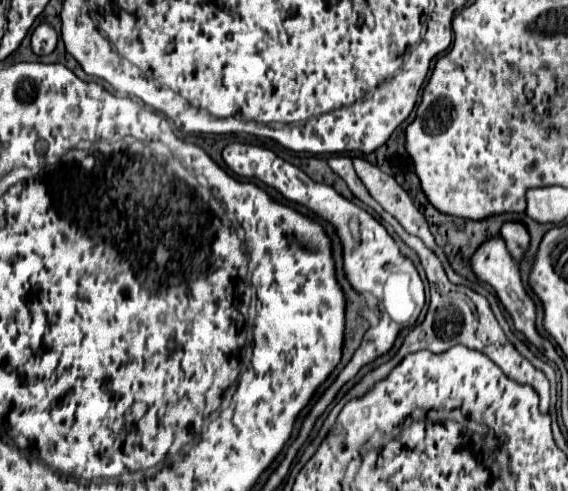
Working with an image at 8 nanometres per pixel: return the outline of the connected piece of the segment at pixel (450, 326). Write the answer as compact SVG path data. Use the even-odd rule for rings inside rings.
M331 156L327 162L329 162L331 170L333 170L335 174L339 174L339 176L347 182L347 186L349 186L351 192L353 192L363 204L371 206L385 222L389 222L389 224L395 228L395 232L401 236L401 240L403 240L409 248L413 248L413 250L419 254L421 266L423 266L423 270L425 270L425 274L427 274L429 286L431 286L431 304L429 304L429 310L427 310L425 320L423 320L419 326L415 326L415 328L407 334L407 338L405 338L401 350L399 350L387 364L383 364L383 366L375 368L371 374L367 374L359 384L355 384L355 386L331 408L331 416L335 418L337 412L341 412L343 404L347 404L349 400L355 400L355 398L365 396L377 382L381 382L383 378L387 378L389 372L391 372L407 354L413 354L413 352L419 352L419 350L429 350L429 352L433 352L433 354L443 354L443 352L447 352L453 344L463 344L463 346L467 346L467 348L471 348L471 350L479 350L479 352L487 354L487 356L505 372L507 378L515 380L517 384L529 384L529 386L539 394L539 412L545 414L547 408L549 408L549 382L547 382L545 374L539 372L537 368L533 368L531 362L525 360L525 358L513 348L513 344L505 338L503 330L499 328L499 324L497 324L497 320L495 320L495 316L493 316L493 312L491 312L491 308L489 308L487 298L481 296L481 294L477 294L477 292L473 292L473 290L467 288L467 286L455 286L455 284L449 282L449 278L445 276L445 270L443 270L439 258L437 258L417 236L411 236L409 232L405 232L403 226L401 226L393 216L389 216L389 214L371 198L371 194L367 192L367 188L363 186L363 182L357 178L349 156Z

